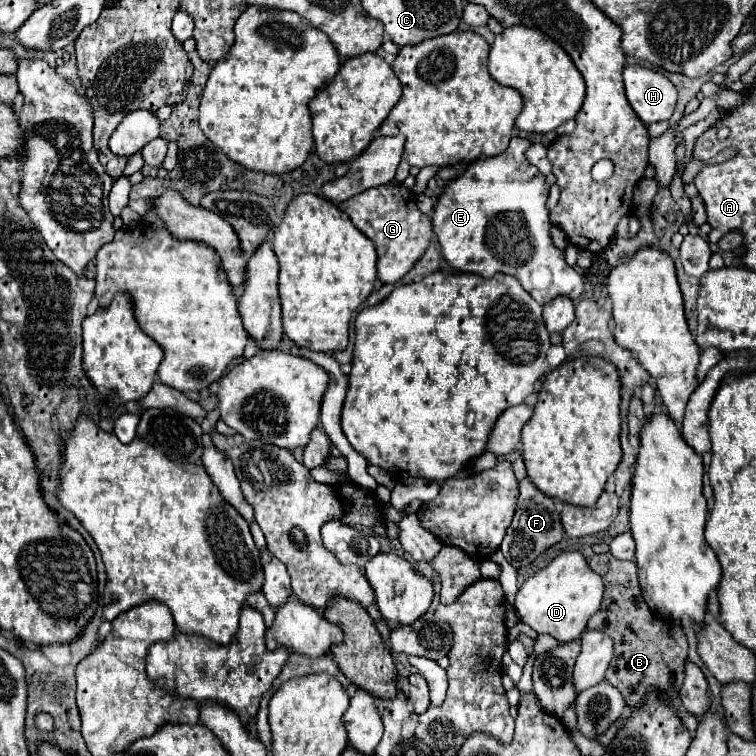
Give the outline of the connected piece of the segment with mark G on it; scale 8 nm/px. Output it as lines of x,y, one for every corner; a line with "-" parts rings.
395,179
387,185
367,189
339,203
339,209
345,211
353,225
375,243
375,249
379,253
377,271
381,283
395,283
403,279
405,273
421,259
433,237
431,217
419,211
415,195

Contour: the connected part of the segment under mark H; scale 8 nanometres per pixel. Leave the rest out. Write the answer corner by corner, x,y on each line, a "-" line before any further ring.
627,65
623,77
627,99
645,125
665,121
673,115
677,89
663,73
639,65

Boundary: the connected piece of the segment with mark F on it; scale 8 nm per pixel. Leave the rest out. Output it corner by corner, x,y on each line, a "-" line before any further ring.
529,479
521,481
519,491
521,493
517,499
517,511
515,511
513,523
507,529
507,535
499,547
501,553
505,555
505,559
515,569
521,569
521,567
527,567
529,563
533,563
545,549
559,543
565,533
563,525
561,525
561,505
555,499
549,499
541,491
537,491

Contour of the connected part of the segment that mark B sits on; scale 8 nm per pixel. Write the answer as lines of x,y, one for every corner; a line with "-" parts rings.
611,553
593,555
589,565
603,577
605,595
601,609
589,619
587,629
601,629
615,641
615,655
605,673
605,679
617,687
633,709
641,705
643,691
649,685
659,687
669,701
677,701
683,685
683,665
687,661
687,637
673,637
671,625
655,621
653,611
643,599
643,591
637,581
637,565
633,561
619,561

